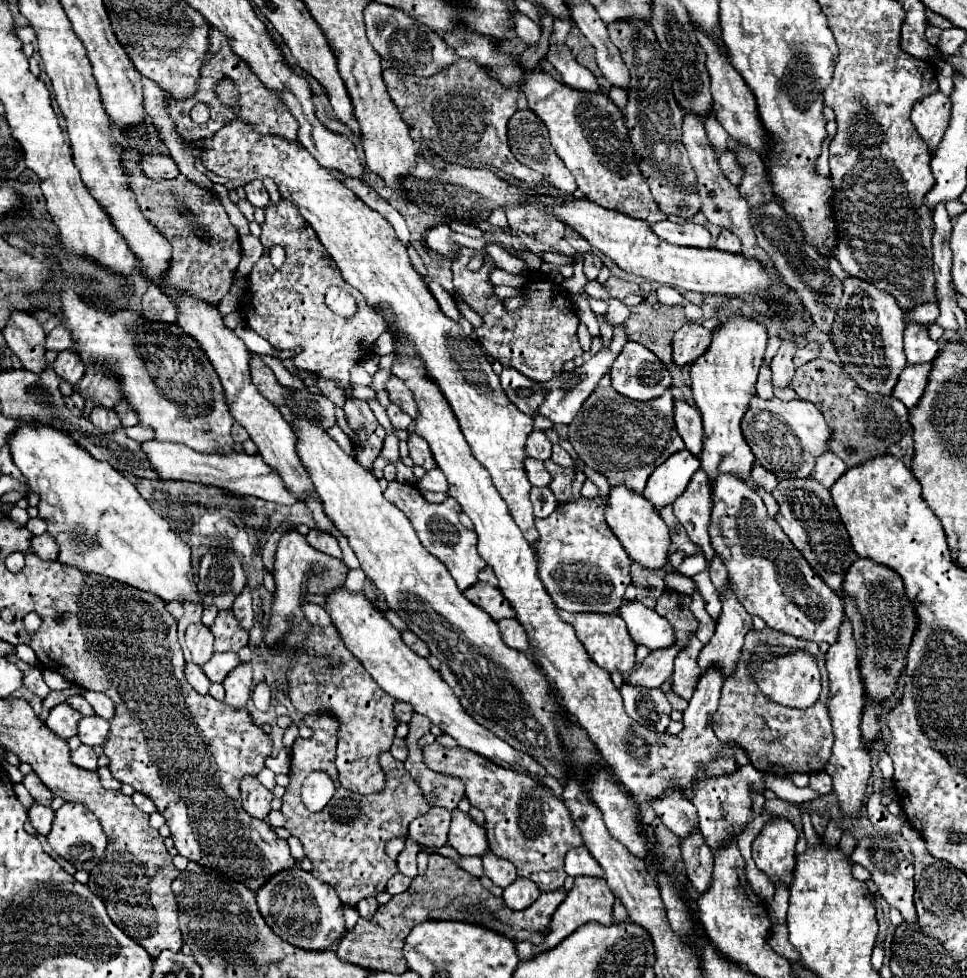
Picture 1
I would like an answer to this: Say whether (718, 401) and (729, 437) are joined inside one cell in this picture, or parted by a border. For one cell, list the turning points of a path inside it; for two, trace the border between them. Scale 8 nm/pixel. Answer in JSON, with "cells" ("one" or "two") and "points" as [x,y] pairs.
{"cells":"one","points":[[728,437]]}

